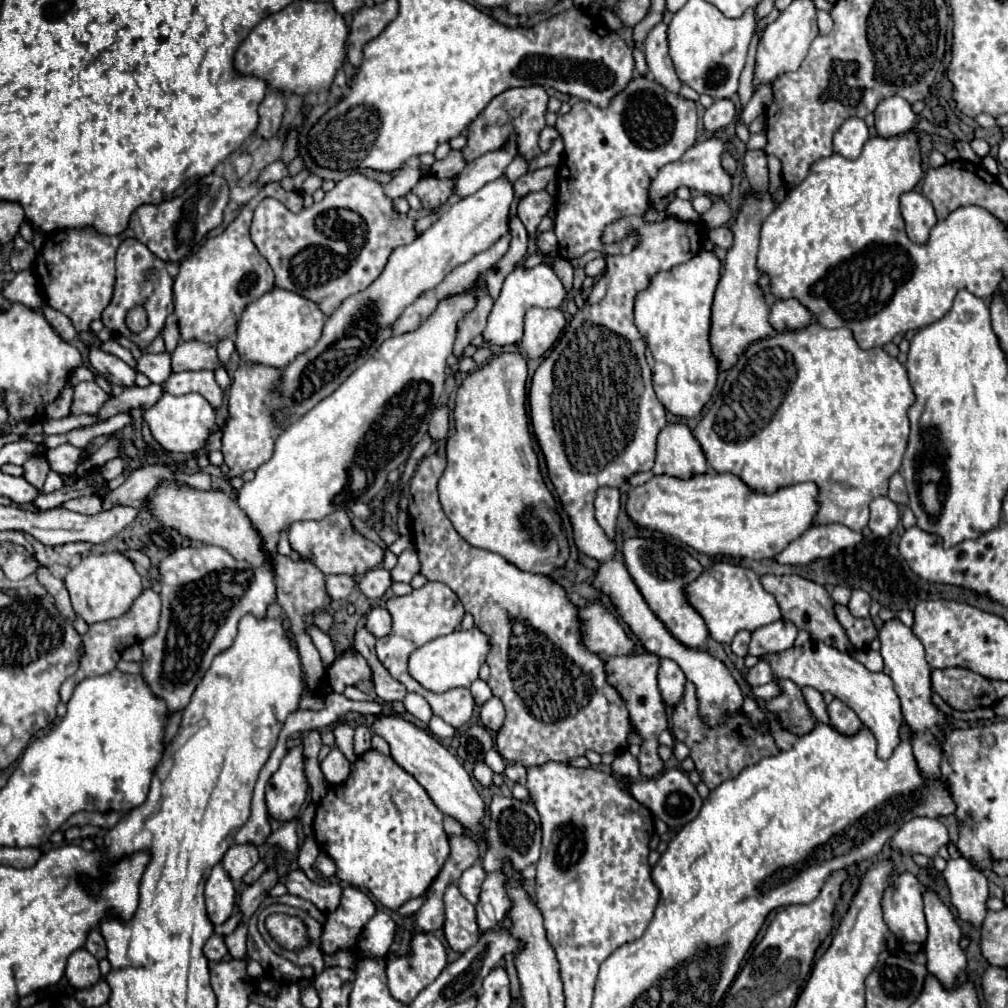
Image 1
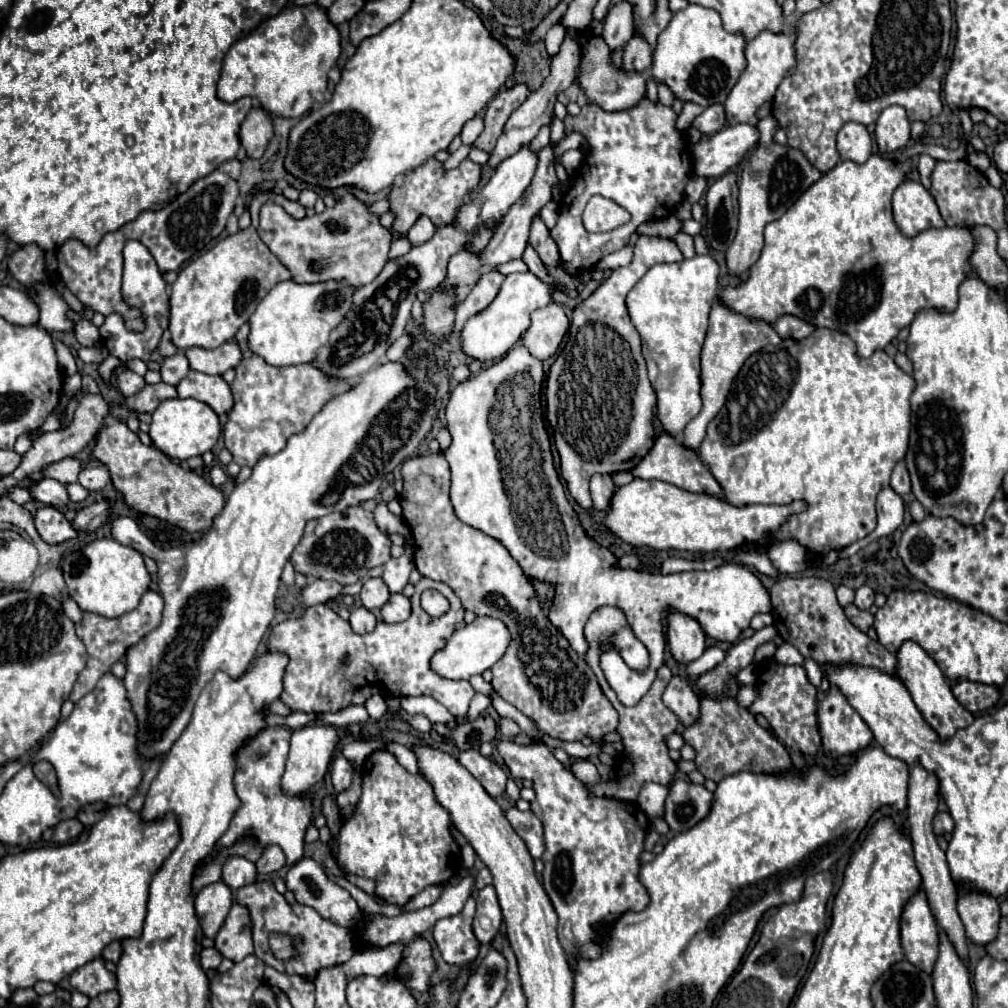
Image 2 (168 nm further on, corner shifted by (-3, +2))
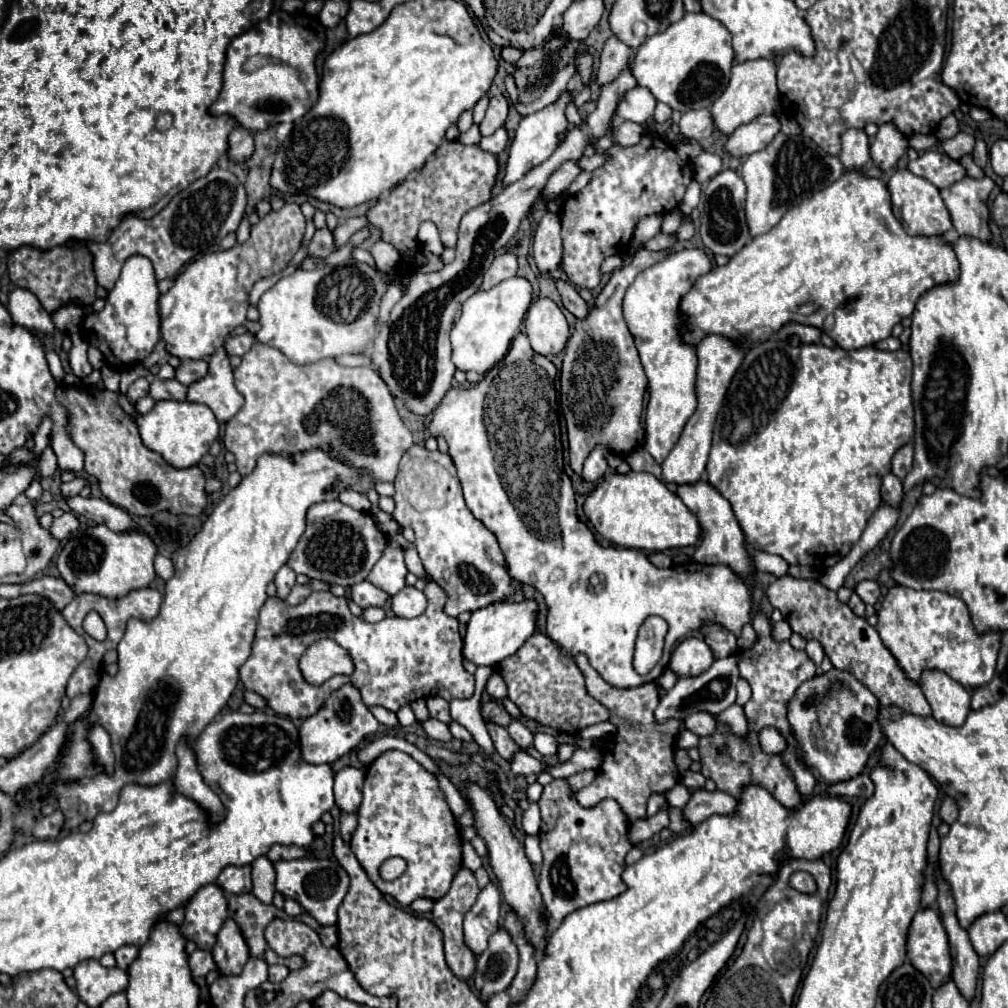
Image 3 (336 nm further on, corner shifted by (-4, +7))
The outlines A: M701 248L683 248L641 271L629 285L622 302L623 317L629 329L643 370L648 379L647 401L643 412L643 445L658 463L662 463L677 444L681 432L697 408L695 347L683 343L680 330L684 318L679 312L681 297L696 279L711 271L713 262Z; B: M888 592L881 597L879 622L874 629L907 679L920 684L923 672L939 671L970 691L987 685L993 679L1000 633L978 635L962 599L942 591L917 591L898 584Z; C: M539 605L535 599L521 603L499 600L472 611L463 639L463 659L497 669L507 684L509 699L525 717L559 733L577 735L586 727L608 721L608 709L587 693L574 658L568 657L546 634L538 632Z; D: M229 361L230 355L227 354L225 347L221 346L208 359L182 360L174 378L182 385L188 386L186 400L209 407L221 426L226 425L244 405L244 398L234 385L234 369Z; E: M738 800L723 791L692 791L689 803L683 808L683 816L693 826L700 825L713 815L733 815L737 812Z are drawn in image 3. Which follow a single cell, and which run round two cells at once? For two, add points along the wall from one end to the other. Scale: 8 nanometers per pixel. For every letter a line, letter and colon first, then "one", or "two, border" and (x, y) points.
A: one
B: one
C: two, border (537, 632), (515, 652), (507, 656), (497, 668)
D: two, border (207, 359), (207, 371), (204, 375), (199, 380), (195, 380), (187, 385)
E: one

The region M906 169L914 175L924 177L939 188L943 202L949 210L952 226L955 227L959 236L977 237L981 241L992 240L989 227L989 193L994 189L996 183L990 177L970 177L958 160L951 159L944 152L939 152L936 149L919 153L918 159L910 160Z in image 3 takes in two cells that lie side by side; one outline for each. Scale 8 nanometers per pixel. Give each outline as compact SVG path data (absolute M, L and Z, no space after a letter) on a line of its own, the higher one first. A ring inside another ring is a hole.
M936 149L919 153L918 159L910 160L906 169L914 175L924 177L939 190L958 183L968 175L958 160L951 159L944 152Z
M968 174L958 183L940 190L952 226L959 236L977 237L981 241L992 240L989 193L995 184L988 176L974 178Z

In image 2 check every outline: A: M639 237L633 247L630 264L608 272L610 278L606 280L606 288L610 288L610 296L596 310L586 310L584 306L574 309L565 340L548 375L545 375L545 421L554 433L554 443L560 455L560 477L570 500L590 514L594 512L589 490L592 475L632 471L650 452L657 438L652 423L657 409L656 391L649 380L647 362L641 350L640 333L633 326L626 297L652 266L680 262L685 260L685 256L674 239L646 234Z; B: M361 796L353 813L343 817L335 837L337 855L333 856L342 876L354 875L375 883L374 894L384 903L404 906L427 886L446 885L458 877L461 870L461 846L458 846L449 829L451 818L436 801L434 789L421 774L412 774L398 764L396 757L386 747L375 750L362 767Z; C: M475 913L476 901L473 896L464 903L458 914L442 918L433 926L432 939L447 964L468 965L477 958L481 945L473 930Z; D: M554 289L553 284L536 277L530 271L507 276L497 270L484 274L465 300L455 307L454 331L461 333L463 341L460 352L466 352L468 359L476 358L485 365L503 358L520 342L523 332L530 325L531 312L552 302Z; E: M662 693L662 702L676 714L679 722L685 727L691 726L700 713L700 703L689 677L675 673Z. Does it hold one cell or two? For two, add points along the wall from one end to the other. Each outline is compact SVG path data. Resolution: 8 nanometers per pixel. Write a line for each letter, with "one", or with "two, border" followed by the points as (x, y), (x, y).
A: one
B: one
C: one
D: two, border (505, 276), (491, 302), (479, 313), (473, 315), (465, 323), (461, 332)
E: one

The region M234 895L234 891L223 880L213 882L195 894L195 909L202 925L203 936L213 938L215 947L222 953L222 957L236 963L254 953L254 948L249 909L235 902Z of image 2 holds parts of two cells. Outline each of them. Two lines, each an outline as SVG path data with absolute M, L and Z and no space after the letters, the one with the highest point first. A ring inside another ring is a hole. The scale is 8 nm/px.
M223 880L208 884L195 894L195 909L203 936L215 938L235 901L235 893Z
M234 901L226 921L213 940L222 957L234 963L254 953L252 920L248 907Z

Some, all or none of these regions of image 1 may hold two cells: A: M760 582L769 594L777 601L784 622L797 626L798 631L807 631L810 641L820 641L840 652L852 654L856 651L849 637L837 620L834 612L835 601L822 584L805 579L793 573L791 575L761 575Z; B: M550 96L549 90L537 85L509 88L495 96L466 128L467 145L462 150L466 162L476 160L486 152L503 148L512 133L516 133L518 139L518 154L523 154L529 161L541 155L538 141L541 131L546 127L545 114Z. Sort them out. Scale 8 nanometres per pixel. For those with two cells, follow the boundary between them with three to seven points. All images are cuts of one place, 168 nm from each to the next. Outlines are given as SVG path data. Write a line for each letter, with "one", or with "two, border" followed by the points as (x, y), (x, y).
A: one
B: one

